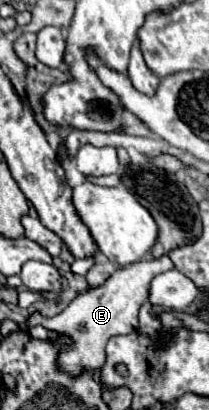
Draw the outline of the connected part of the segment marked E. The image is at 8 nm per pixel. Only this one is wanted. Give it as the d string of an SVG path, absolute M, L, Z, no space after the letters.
M164 254L160 258L146 256L140 262L118 268L102 286L90 288L84 294L78 294L58 316L44 318L40 314L32 314L32 324L42 324L48 330L64 332L74 338L74 346L60 346L60 368L70 374L80 374L88 370L100 370L106 362L106 342L118 334L130 334L138 330L138 310L150 296L150 282L156 274L174 268L172 260Z

